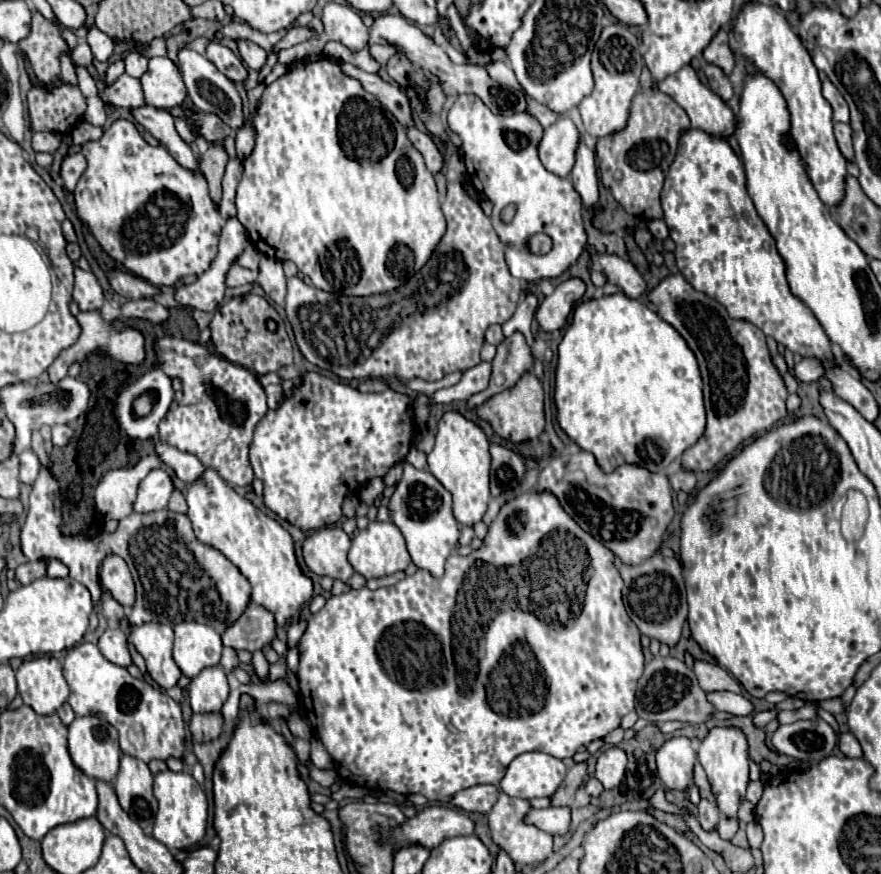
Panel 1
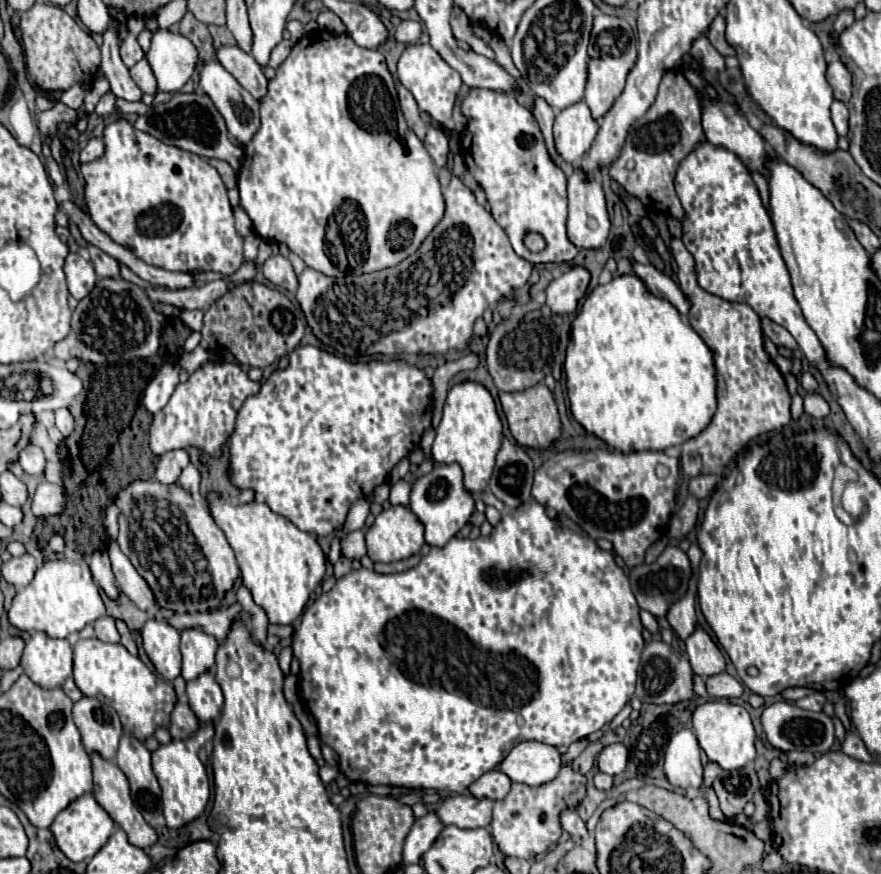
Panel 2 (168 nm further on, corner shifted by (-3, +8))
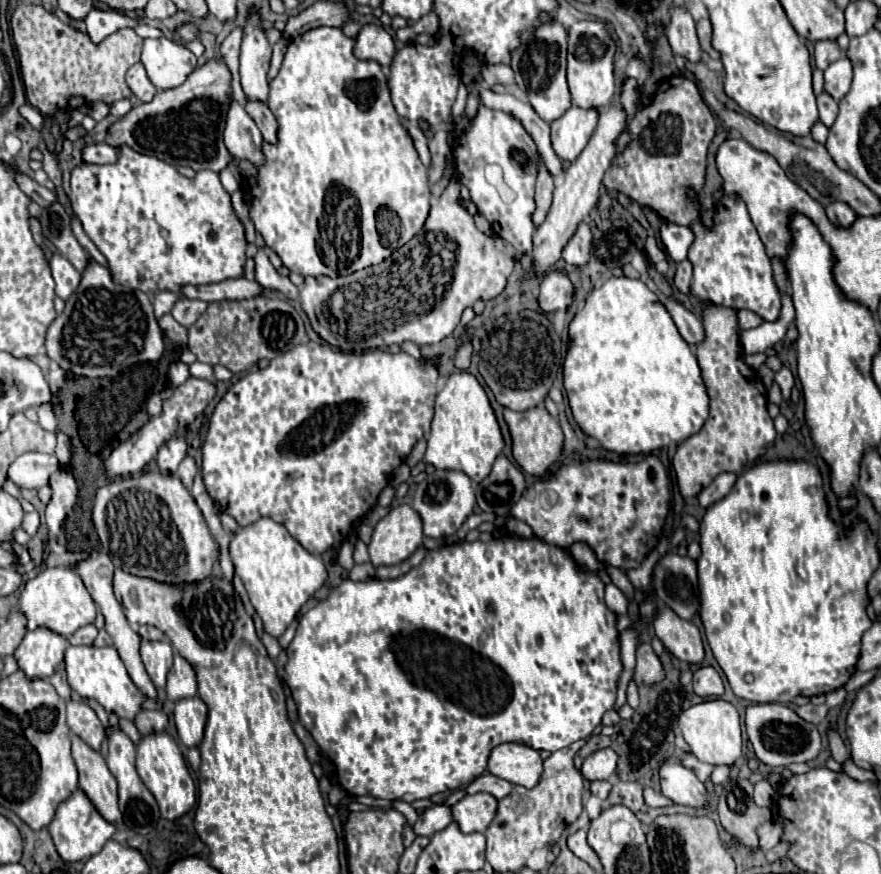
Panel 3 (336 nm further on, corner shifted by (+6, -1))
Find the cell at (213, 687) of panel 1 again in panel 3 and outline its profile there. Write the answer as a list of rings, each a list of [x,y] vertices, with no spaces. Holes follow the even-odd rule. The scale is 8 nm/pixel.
[[[199,696],[183,698],[183,700],[175,702],[173,720],[175,720],[177,732],[179,732],[179,740],[187,748],[201,744],[205,722],[207,722],[207,706]]]

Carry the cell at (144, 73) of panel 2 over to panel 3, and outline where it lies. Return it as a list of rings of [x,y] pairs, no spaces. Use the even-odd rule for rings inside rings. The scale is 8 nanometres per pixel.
[[[141,62],[133,64],[129,70],[127,70],[127,84],[131,88],[131,92],[137,96],[139,102],[149,102],[153,100],[157,88],[151,84],[147,72],[145,72],[145,66]]]

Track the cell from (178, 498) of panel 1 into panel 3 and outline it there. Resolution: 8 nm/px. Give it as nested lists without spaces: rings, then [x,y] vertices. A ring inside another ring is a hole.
[[[185,456],[185,460],[179,464],[177,468],[177,476],[181,478],[181,482],[191,488],[191,482],[193,482],[193,476],[197,474],[197,464],[193,460],[193,456]]]

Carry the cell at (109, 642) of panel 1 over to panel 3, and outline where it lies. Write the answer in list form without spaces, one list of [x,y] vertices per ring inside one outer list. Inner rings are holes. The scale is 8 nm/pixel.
[[[87,624],[83,628],[79,628],[73,636],[69,636],[71,644],[93,644],[93,640],[97,638],[97,628],[93,624]]]

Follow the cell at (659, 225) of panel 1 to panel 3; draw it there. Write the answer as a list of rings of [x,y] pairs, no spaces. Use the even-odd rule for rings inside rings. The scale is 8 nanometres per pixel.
[[[663,222],[661,240],[667,248],[667,254],[675,262],[681,262],[681,260],[687,258],[689,246],[693,244],[693,230],[691,230],[691,226],[679,226],[679,224]]]

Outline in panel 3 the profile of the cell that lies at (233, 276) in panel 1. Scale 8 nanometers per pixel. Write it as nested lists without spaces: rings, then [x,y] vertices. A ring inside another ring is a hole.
[[[185,298],[185,300],[181,300],[181,302],[177,302],[177,304],[173,306],[173,318],[175,318],[181,326],[189,328],[191,324],[195,324],[197,316],[201,316],[201,312],[205,312],[205,308],[207,308],[205,302]]]

